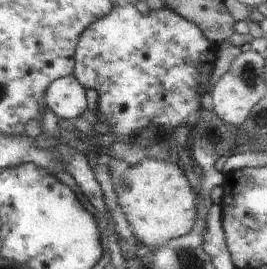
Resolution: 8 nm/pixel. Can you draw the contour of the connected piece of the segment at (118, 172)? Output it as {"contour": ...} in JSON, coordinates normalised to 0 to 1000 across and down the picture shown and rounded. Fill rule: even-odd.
{"contour":[[[412,584],[404,617],[457,788],[472,796],[521,903],[543,907],[554,926],[581,926],[652,885],[697,877],[734,840],[749,740],[712,695],[667,599],[539,587],[491,617],[468,599]]]}

